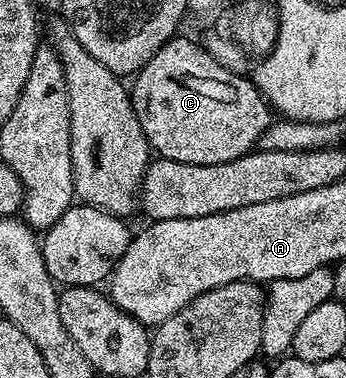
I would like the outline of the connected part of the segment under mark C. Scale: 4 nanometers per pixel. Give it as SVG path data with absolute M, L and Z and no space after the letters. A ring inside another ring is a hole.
M174 37L169 39L160 49L155 52L142 65L140 71L137 72L135 78L131 83L131 98L133 101L133 108L135 109L135 117L139 117L139 125L143 129L143 133L147 137L150 148L160 158L170 159L171 161L183 161L191 165L219 165L220 163L230 163L239 157L248 155L250 151L254 150L260 144L263 133L268 130L275 122L274 112L271 110L268 102L261 95L261 91L253 82L252 78L245 75L233 75L227 69L223 69L223 65L219 65L219 61L215 61L215 57L211 57L211 53L205 51L204 46L200 42L192 43L189 39L181 39L182 37Z

